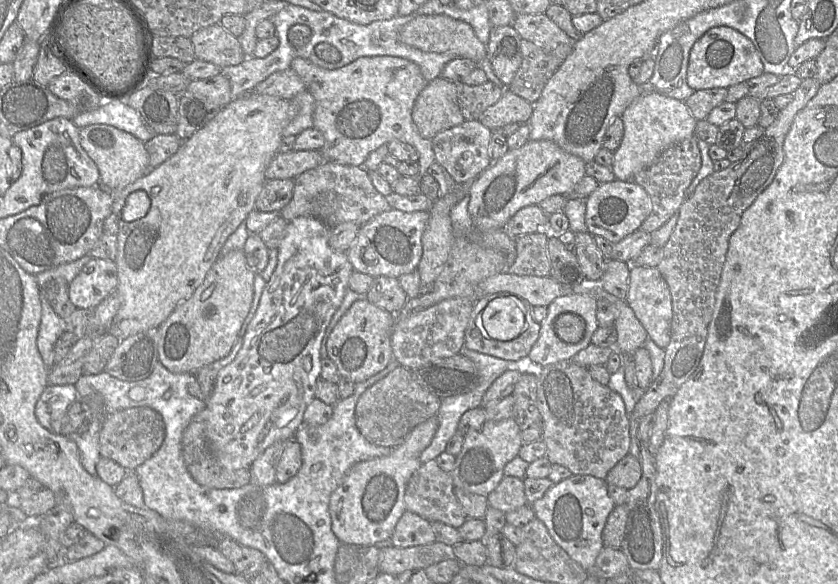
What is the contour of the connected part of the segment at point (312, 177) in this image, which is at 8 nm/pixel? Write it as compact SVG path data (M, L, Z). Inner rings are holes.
M325 161L296 177L294 183L293 197L280 211L288 223L297 217L309 216L331 228L344 222L361 226L374 216L392 209L389 199L377 191L369 171L364 167Z

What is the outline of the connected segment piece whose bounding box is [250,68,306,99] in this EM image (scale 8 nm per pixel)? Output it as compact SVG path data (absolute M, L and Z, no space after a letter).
M289 68L274 72L250 92L293 99L304 90L306 90L304 82L292 68Z

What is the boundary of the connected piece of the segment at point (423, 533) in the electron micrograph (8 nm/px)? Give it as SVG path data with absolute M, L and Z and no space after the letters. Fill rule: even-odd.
M405 510L390 538L396 547L413 547L436 542L431 523L421 516Z

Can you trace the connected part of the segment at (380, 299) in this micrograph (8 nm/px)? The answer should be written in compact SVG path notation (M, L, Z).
M387 276L374 277L364 297L375 306L394 314L399 313L409 299L398 279Z

